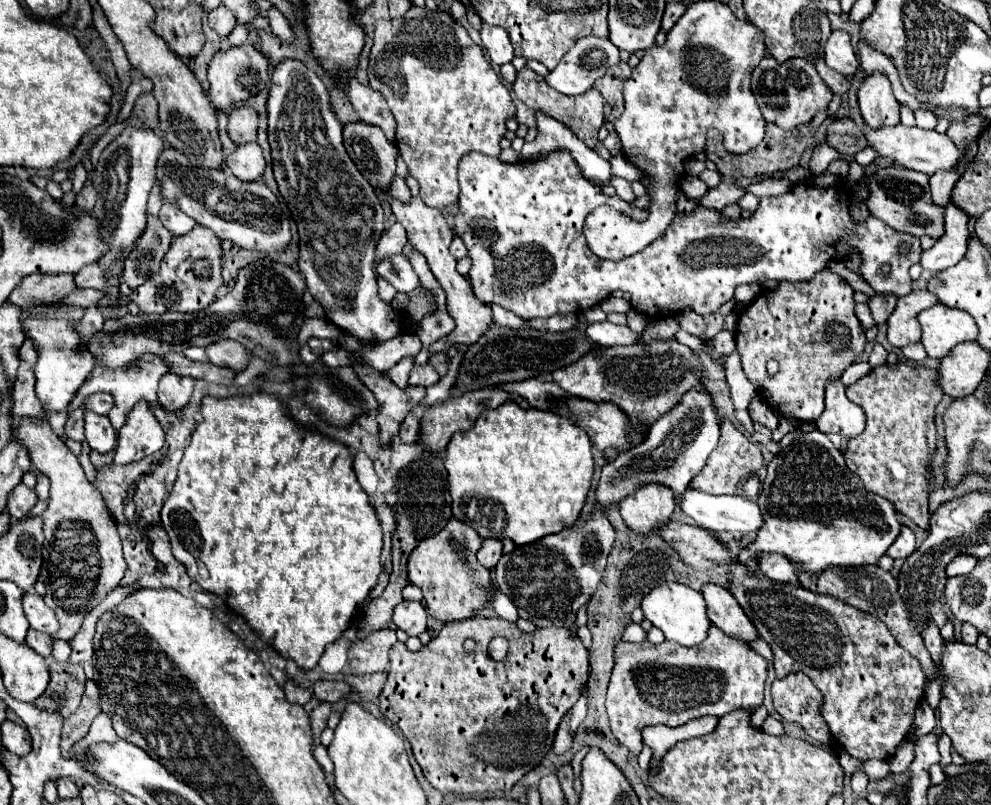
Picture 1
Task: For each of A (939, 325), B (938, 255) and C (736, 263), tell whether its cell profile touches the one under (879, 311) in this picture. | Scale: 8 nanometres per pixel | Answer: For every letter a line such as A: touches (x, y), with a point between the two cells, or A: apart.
A: apart
B: apart
C: touches (888, 293)

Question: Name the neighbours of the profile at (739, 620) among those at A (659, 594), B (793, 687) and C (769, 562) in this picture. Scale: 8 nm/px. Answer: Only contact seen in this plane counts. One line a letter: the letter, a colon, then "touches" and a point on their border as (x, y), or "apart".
A: touches (705, 607)
B: apart
C: apart

